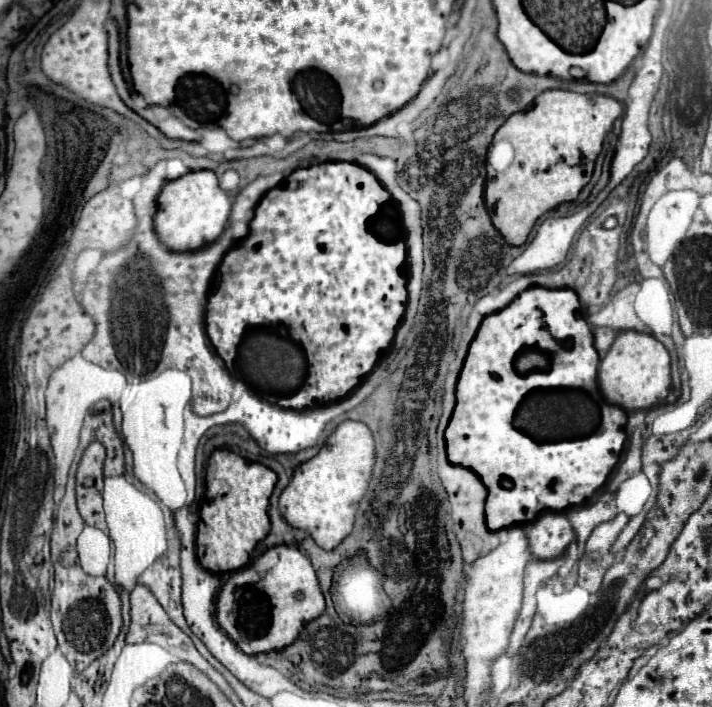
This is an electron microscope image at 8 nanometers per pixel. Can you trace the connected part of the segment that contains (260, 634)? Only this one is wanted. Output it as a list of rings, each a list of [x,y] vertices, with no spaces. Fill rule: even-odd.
[[[279,544],[265,550],[253,564],[233,572],[219,590],[215,606],[217,622],[227,636],[245,654],[261,654],[293,644],[303,626],[323,614],[325,598],[305,552]]]

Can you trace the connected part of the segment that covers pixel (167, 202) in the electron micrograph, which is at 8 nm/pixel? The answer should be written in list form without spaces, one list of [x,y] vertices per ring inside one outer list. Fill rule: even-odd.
[[[211,170],[187,172],[185,176],[165,184],[157,198],[155,232],[157,238],[175,252],[197,250],[209,242],[215,242],[227,226],[231,212],[231,198],[219,186],[219,178]]]

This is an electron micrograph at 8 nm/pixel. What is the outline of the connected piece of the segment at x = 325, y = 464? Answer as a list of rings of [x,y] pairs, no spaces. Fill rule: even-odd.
[[[355,420],[341,422],[333,430],[333,434],[327,438],[327,442],[319,450],[319,454],[295,468],[295,474],[293,474],[291,482],[281,492],[279,510],[285,518],[285,522],[291,524],[293,528],[299,528],[299,530],[305,530],[307,534],[311,534],[311,538],[315,540],[315,544],[319,548],[323,548],[323,550],[337,548],[341,544],[341,540],[353,528],[353,518],[355,518],[355,512],[359,508],[361,498],[367,492],[371,472],[373,472],[373,464],[375,464],[375,446],[373,446],[371,430],[363,422],[355,422]]]

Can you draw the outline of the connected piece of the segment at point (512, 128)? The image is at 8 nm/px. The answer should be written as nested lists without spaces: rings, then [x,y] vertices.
[[[545,90],[545,92],[541,92],[541,94],[533,100],[533,104],[531,104],[527,110],[511,114],[511,116],[505,120],[505,124],[495,132],[493,142],[491,142],[491,148],[489,148],[489,154],[487,154],[485,204],[487,204],[487,210],[489,210],[489,214],[491,214],[493,226],[501,232],[501,236],[503,236],[511,246],[521,246],[521,244],[525,244],[525,240],[527,240],[531,228],[535,226],[535,222],[537,222],[547,210],[551,210],[551,208],[555,208],[555,206],[559,206],[559,204],[563,204],[563,202],[573,202],[573,200],[577,200],[577,196],[579,196],[579,192],[583,190],[583,186],[591,180],[593,166],[595,166],[595,160],[597,160],[597,156],[599,156],[599,152],[601,152],[601,144],[603,144],[605,134],[611,130],[613,122],[615,122],[621,114],[623,114],[621,102],[615,100],[615,98],[611,98],[611,96],[605,96],[605,94],[579,94],[579,92],[569,92],[569,90]]]

